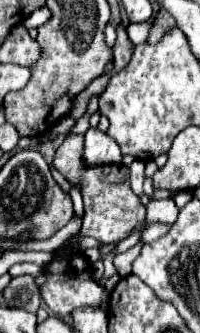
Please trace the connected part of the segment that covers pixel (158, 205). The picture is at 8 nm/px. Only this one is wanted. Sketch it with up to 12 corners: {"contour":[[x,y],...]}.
{"contour":[[151,200],[143,224],[177,220],[179,208],[169,200]]}

